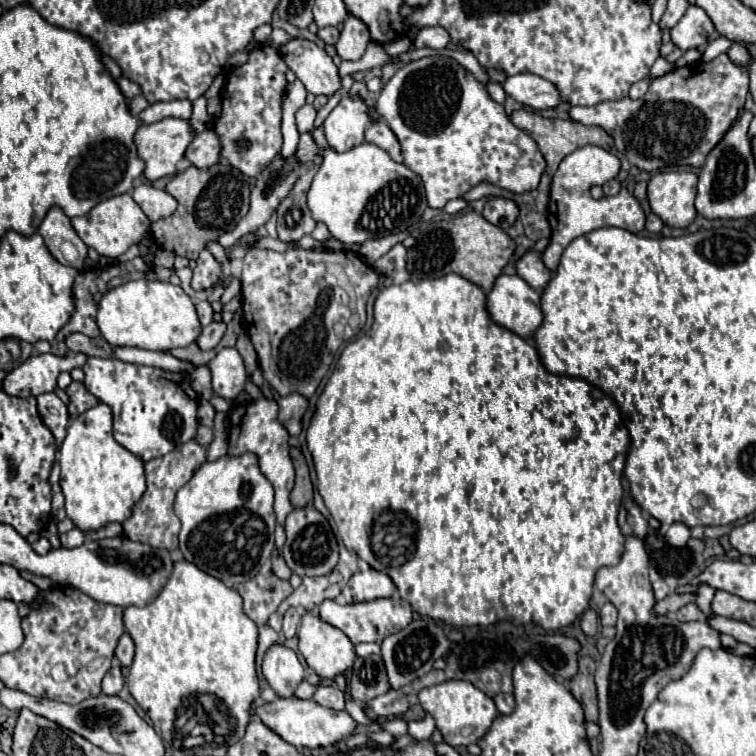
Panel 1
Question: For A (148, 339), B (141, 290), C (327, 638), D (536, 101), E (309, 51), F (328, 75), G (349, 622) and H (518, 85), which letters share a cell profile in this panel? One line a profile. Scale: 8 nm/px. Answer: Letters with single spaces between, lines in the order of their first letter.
A B
C
D H
E F
G

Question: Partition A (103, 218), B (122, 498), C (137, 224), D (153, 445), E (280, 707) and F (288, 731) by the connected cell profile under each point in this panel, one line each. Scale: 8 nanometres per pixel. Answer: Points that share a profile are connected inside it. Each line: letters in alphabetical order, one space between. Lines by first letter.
A C
B
D
E F

